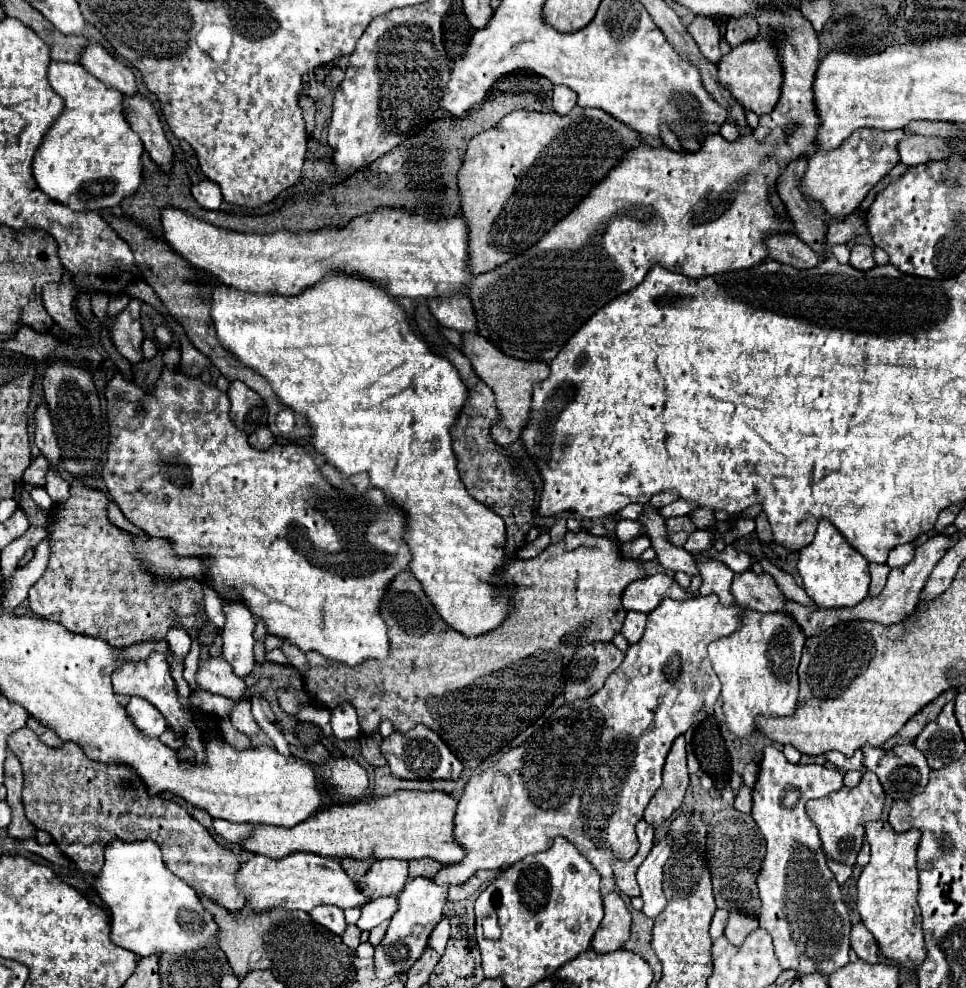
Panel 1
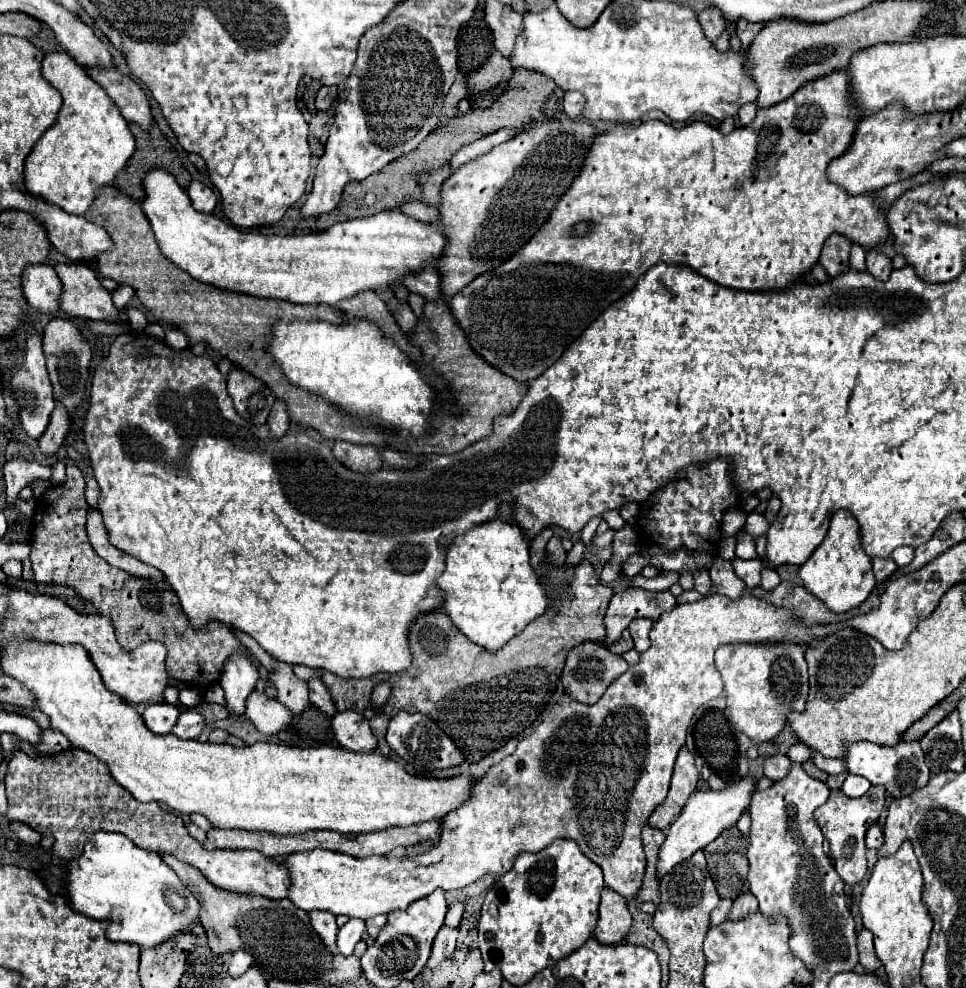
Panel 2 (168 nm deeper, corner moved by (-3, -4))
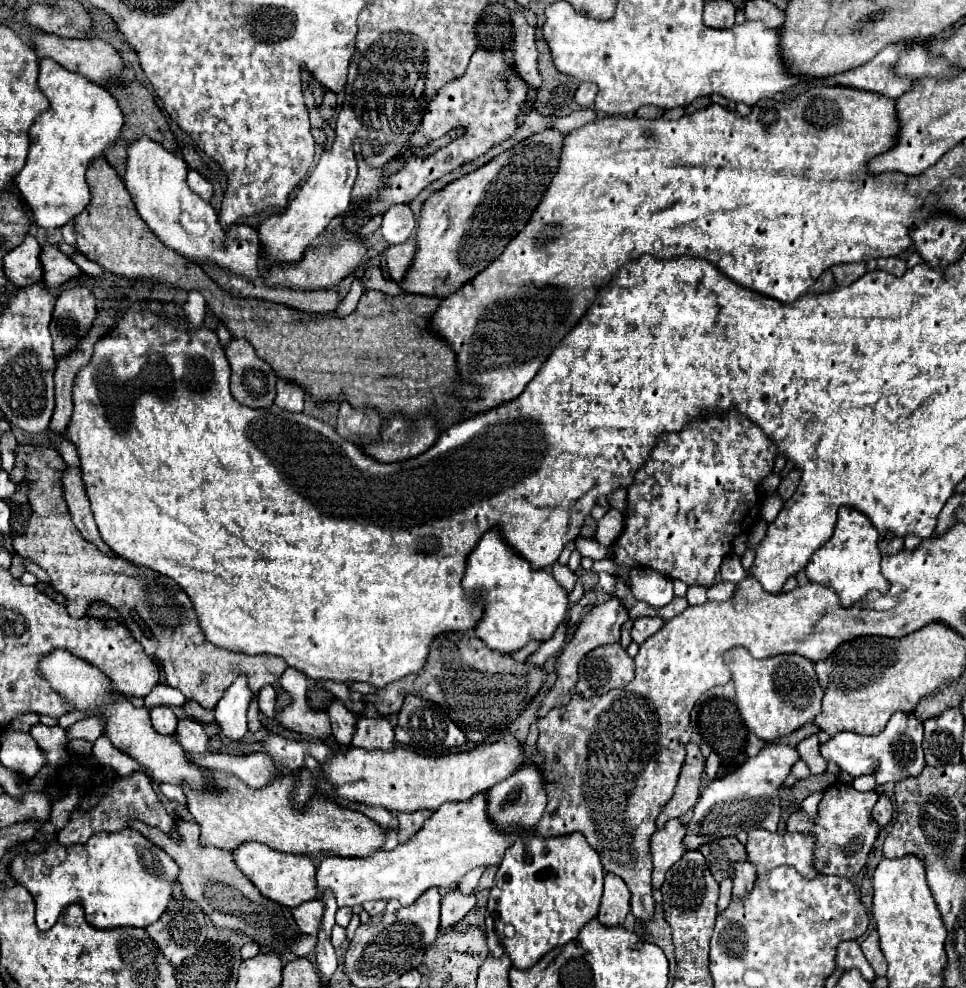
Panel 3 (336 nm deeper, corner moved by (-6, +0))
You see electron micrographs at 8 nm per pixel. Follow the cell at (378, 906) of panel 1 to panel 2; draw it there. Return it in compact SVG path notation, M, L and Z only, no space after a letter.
M351 918L351 920L339 930L339 936L337 936L337 948L339 948L339 952L345 954L345 956L351 956L355 944L363 938L365 932L367 932L365 920Z

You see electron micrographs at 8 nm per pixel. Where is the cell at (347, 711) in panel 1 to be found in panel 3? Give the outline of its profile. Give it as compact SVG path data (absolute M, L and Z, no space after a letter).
M356 716L356 736L352 746L360 746L364 750L392 750L396 748L394 728L386 718Z

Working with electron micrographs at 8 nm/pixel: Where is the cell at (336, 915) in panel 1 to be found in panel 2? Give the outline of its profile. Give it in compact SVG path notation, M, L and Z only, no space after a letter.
M313 910L309 912L311 924L315 932L321 936L327 948L337 952L337 924L335 924L335 914L329 914L325 910Z

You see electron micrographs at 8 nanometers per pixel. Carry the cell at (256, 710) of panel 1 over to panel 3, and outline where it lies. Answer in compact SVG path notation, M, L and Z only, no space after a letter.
M240 676L222 696L222 700L216 704L214 720L220 726L222 734L230 738L232 742L240 742L246 728L246 712L252 700L252 690L246 686L246 676Z

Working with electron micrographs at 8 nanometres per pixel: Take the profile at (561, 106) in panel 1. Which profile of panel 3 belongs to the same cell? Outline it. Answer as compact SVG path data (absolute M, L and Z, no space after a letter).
M582 82L576 90L576 102L582 106L582 108L590 108L594 106L594 98L598 94L598 86L592 84L592 82Z

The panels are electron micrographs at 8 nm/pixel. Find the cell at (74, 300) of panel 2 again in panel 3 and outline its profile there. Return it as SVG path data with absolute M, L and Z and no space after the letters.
M46 242L42 246L42 254L40 254L40 262L42 262L42 268L44 268L44 284L54 288L54 286L60 286L64 282L68 282L70 278L78 276L80 274L80 268L66 256L58 250L58 246Z

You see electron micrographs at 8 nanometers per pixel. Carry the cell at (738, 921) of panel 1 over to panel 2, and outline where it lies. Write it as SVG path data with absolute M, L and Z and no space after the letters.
M749 892L739 896L735 902L733 902L733 908L731 908L731 914L729 914L729 920L741 920L753 912L757 912L759 906L757 906L757 898L753 898Z

